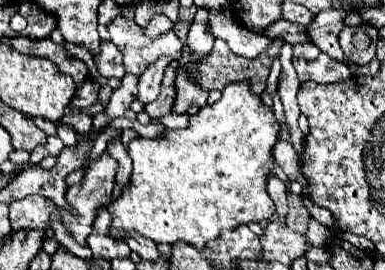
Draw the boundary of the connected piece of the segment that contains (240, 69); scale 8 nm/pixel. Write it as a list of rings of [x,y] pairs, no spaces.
[[[215,40],[215,46],[213,46],[213,52],[203,58],[199,64],[191,66],[191,74],[197,76],[197,82],[203,90],[211,92],[211,90],[223,90],[227,84],[231,82],[243,82],[243,80],[251,80],[251,92],[255,94],[261,94],[265,90],[265,82],[267,82],[267,76],[269,76],[269,70],[271,70],[271,62],[273,58],[279,54],[279,48],[281,48],[281,42],[275,40],[273,46],[269,46],[265,52],[261,52],[255,60],[243,60],[239,56],[235,56],[227,44],[223,44],[223,40]]]

